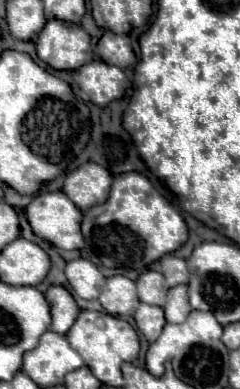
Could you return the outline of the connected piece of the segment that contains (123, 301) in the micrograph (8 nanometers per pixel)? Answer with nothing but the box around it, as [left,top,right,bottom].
[100,276,140,316]

